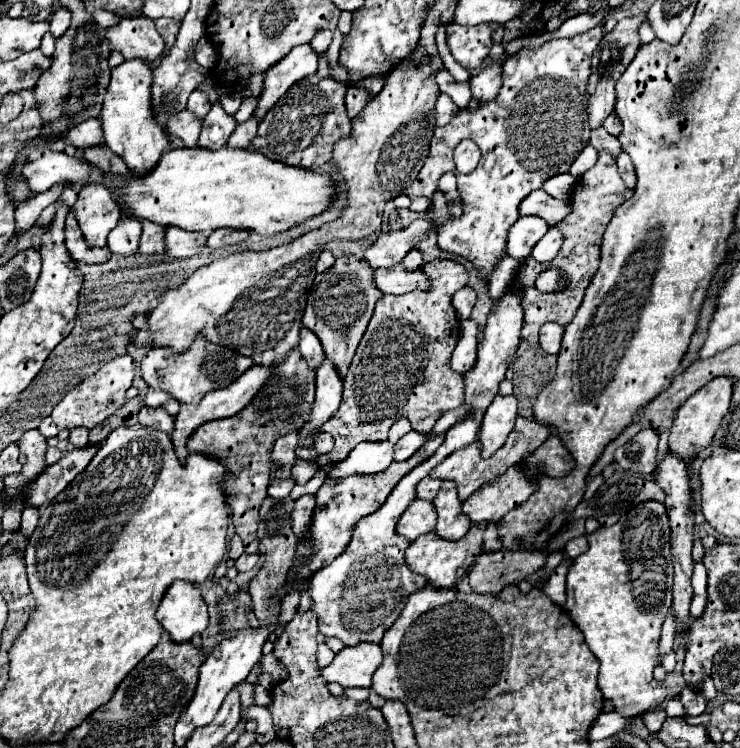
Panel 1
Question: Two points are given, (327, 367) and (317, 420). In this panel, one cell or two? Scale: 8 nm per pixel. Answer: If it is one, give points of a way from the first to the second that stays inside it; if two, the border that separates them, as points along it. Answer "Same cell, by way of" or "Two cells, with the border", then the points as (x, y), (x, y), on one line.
Same cell, by way of (327, 394)

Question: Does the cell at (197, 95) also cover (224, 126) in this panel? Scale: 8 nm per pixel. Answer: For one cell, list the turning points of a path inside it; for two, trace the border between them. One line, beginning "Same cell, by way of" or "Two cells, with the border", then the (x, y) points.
Two cells, with the border (202, 121), (204, 121), (204, 118), (210, 113), (211, 105)

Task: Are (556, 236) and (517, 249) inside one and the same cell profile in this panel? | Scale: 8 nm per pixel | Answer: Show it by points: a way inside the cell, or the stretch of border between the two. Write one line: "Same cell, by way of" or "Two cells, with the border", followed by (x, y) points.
Two cells, with the border (531, 256), (534, 246), (536, 246), (536, 244), (544, 237), (544, 234), (548, 232), (549, 228)

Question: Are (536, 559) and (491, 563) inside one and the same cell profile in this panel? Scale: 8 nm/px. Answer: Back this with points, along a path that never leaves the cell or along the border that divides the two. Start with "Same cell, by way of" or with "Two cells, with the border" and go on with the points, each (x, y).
Same cell, by way of (514, 564)

